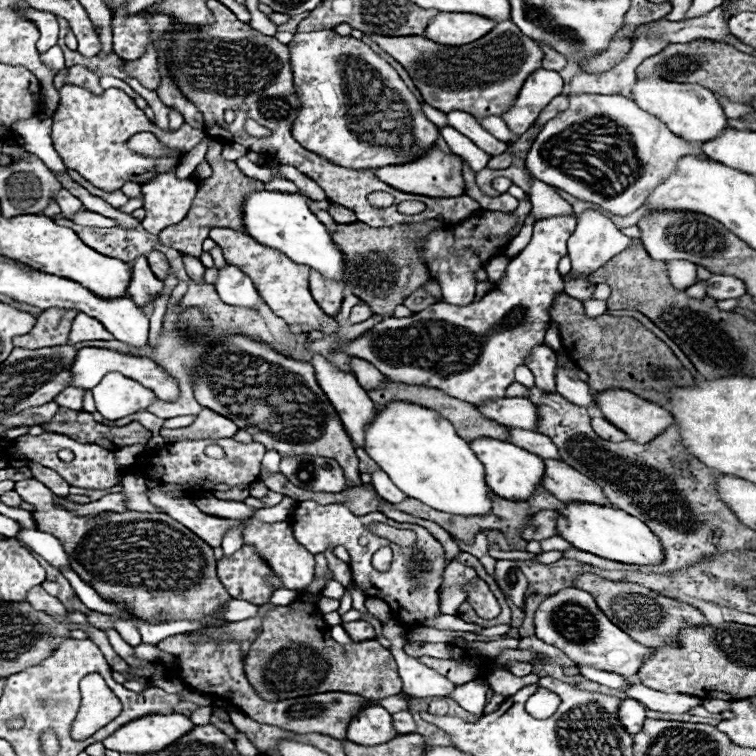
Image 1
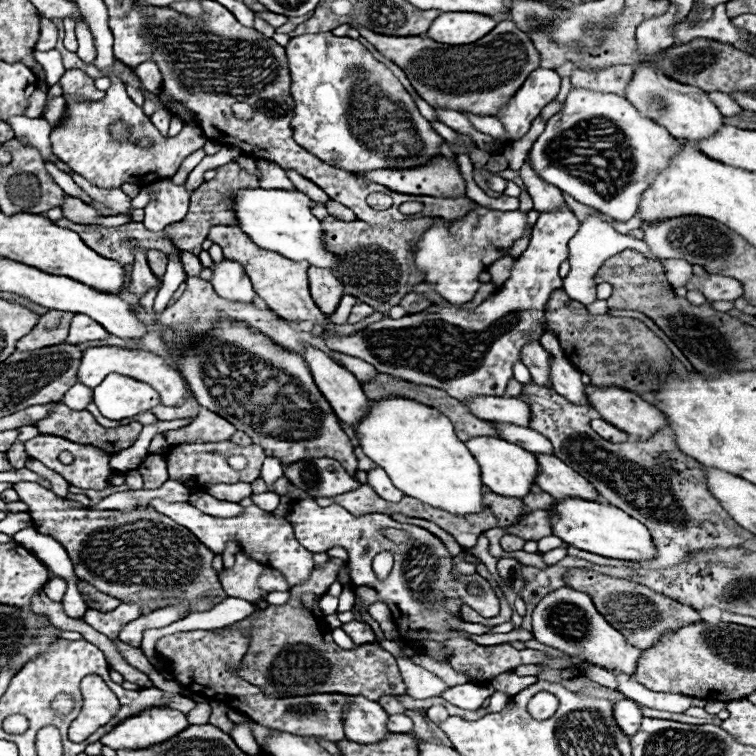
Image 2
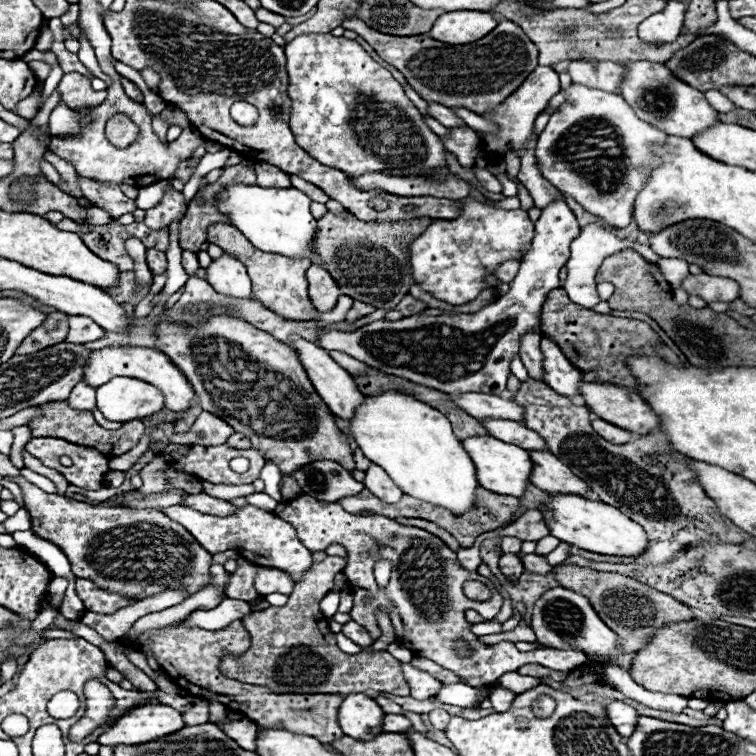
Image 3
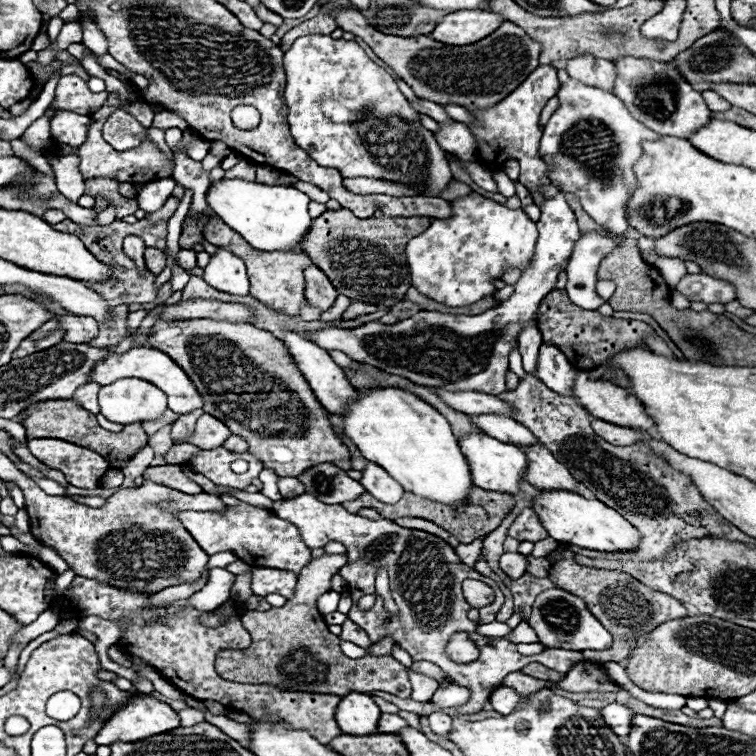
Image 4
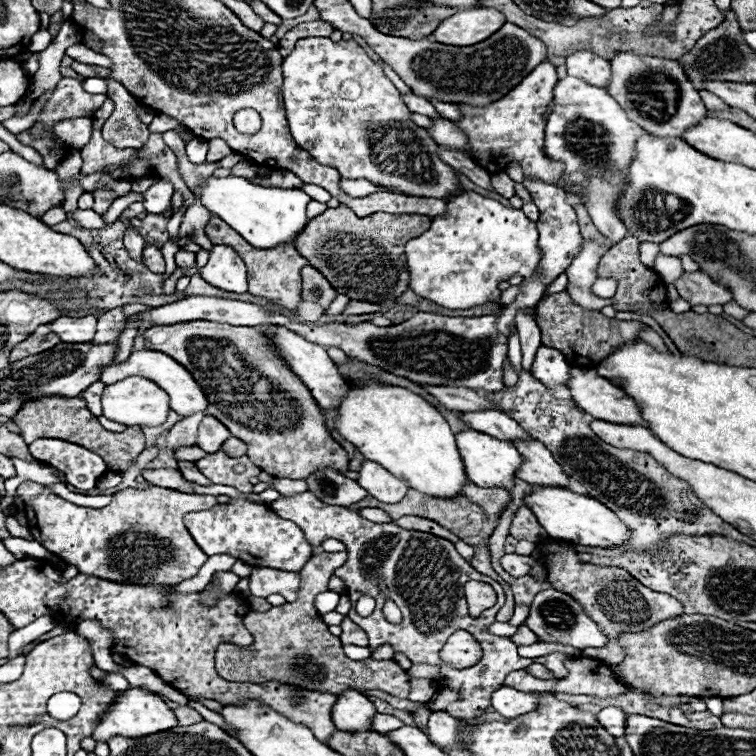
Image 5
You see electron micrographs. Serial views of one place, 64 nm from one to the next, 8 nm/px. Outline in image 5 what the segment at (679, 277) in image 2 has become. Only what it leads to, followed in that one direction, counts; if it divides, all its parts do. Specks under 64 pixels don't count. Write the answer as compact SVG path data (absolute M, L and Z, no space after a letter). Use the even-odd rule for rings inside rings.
M658 254L656 256L654 270L660 274L660 278L666 284L672 284L676 280L676 276L680 276L684 272L682 270L682 264L680 264L680 260L676 256L664 256L664 254Z

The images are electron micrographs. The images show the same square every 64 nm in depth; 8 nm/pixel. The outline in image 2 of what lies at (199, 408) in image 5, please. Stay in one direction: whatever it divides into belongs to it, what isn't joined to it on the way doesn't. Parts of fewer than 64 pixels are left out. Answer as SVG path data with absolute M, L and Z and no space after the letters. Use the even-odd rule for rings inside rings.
M116 346L88 348L84 352L80 368L78 368L78 382L86 384L88 388L96 388L104 380L104 376L108 376L112 372L150 384L160 394L160 400L164 406L180 406L180 404L184 404L184 400L188 396L188 384L184 382L184 378L180 376L178 370L174 370L170 364L166 364L166 360L162 356L154 356L152 352L146 352L146 350L126 350L126 348L116 348Z

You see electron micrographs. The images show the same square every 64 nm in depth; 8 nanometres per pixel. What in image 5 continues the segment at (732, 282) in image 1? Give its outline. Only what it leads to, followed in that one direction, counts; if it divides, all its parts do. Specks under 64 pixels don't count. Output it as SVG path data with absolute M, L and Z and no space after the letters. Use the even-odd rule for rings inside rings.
M702 270L698 272L684 272L676 282L674 282L676 290L680 292L680 296L684 300L688 300L692 306L696 304L726 304L732 300L732 294L728 288L712 282L712 278L708 274L704 274Z

